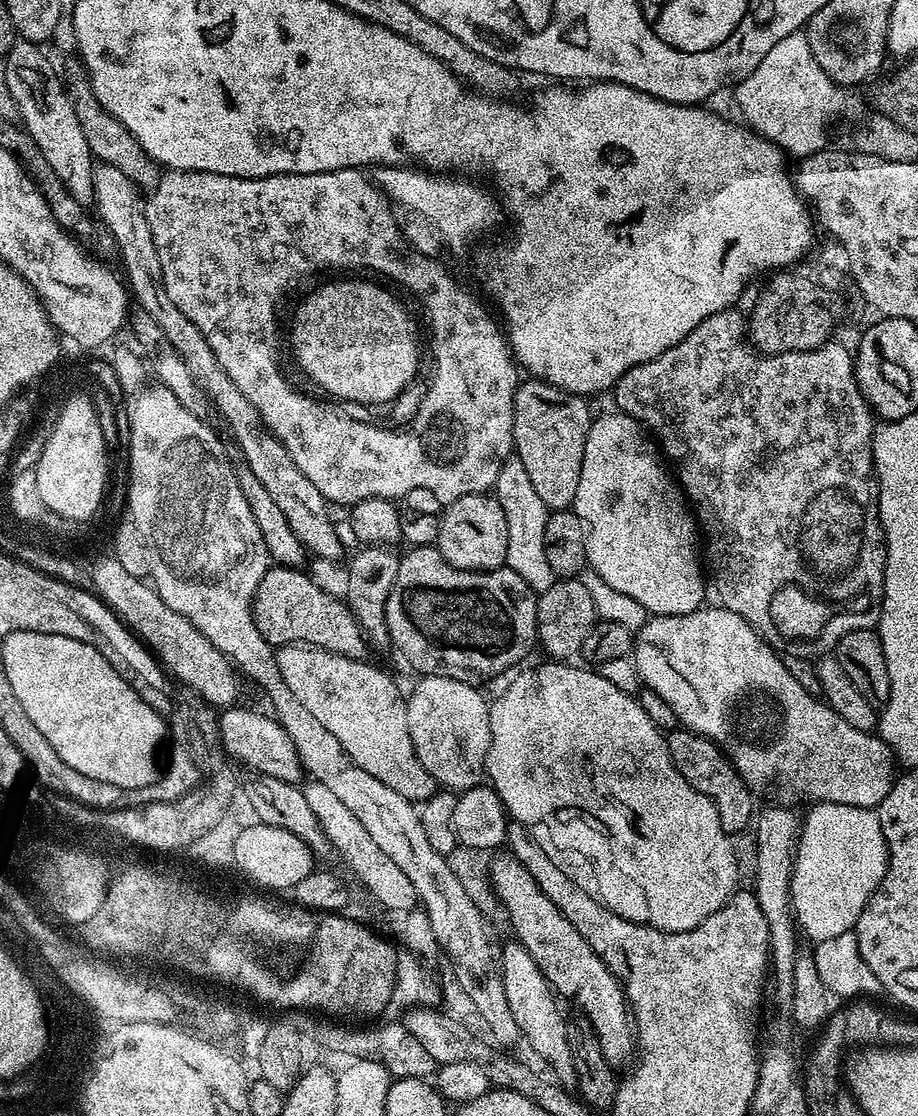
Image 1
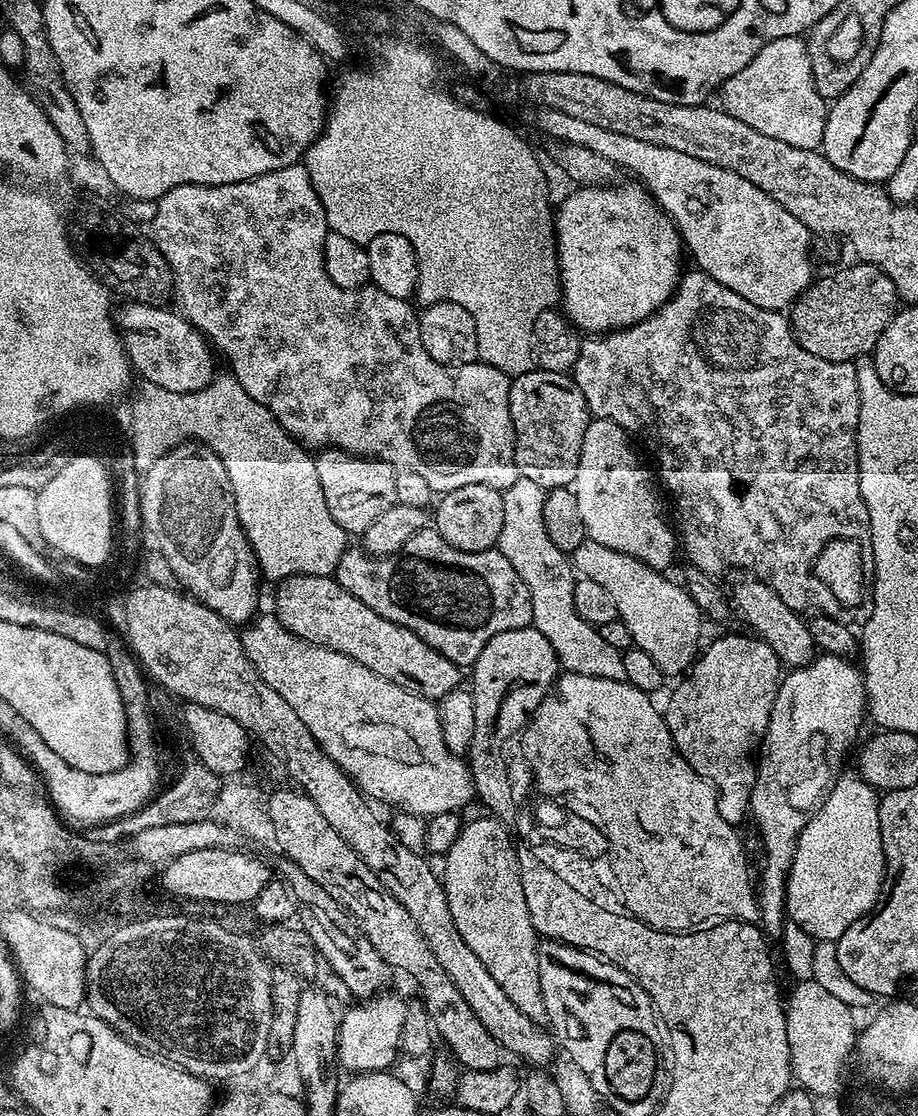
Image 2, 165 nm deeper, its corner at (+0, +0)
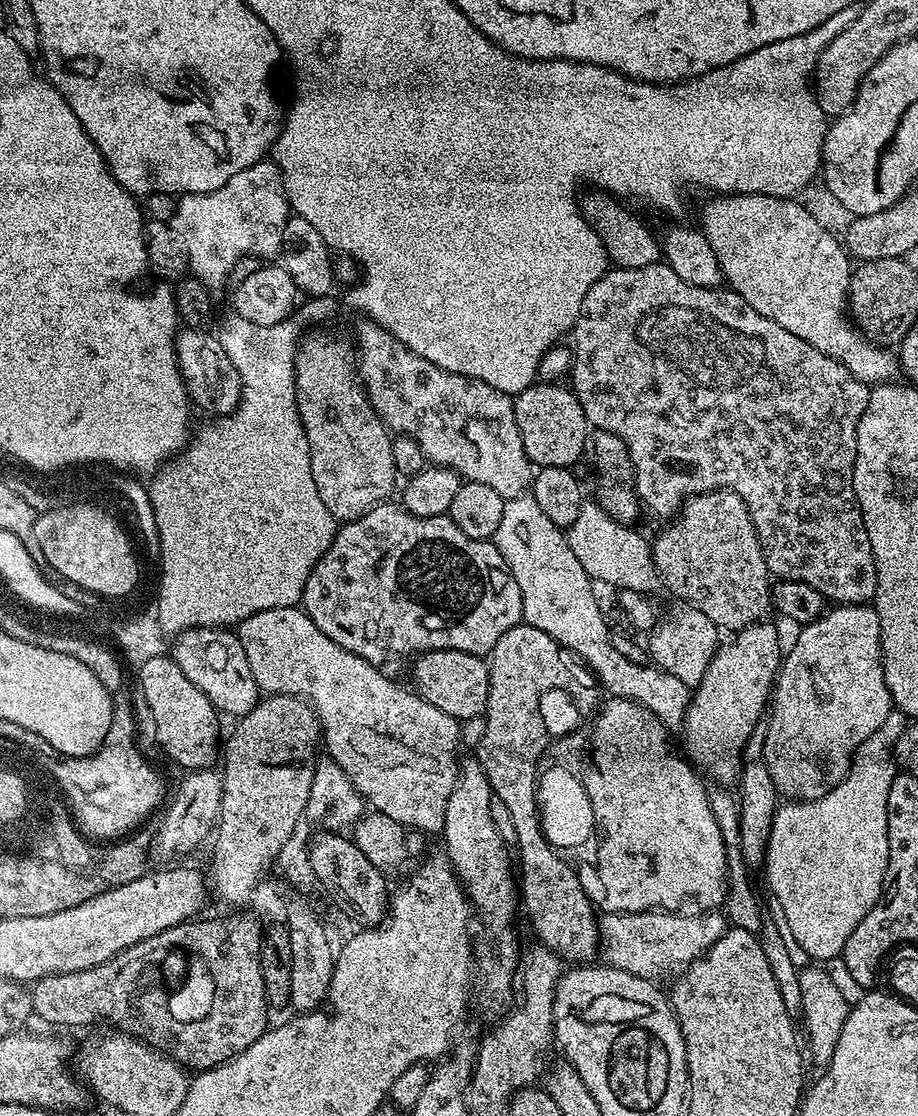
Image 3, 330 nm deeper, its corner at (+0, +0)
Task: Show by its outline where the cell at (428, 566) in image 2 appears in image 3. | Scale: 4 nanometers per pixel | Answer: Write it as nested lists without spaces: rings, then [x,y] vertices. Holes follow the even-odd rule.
[[[385,502],[374,506],[365,516],[347,521],[337,531],[326,554],[322,554],[322,558],[314,566],[310,578],[306,578],[302,601],[304,611],[312,619],[314,626],[318,626],[318,630],[322,630],[322,634],[326,634],[334,642],[338,642],[338,646],[358,654],[364,660],[369,660],[375,665],[379,665],[380,660],[387,658],[391,648],[396,652],[412,652],[411,654],[436,650],[458,650],[481,658],[487,657],[494,650],[498,640],[524,619],[522,590],[518,590],[518,582],[514,582],[514,574],[509,570],[507,562],[504,561],[492,540],[466,538],[466,534],[462,534],[462,530],[458,530],[458,526],[454,526],[454,522],[447,514],[434,518],[418,518],[406,511],[399,503],[392,503]]]

